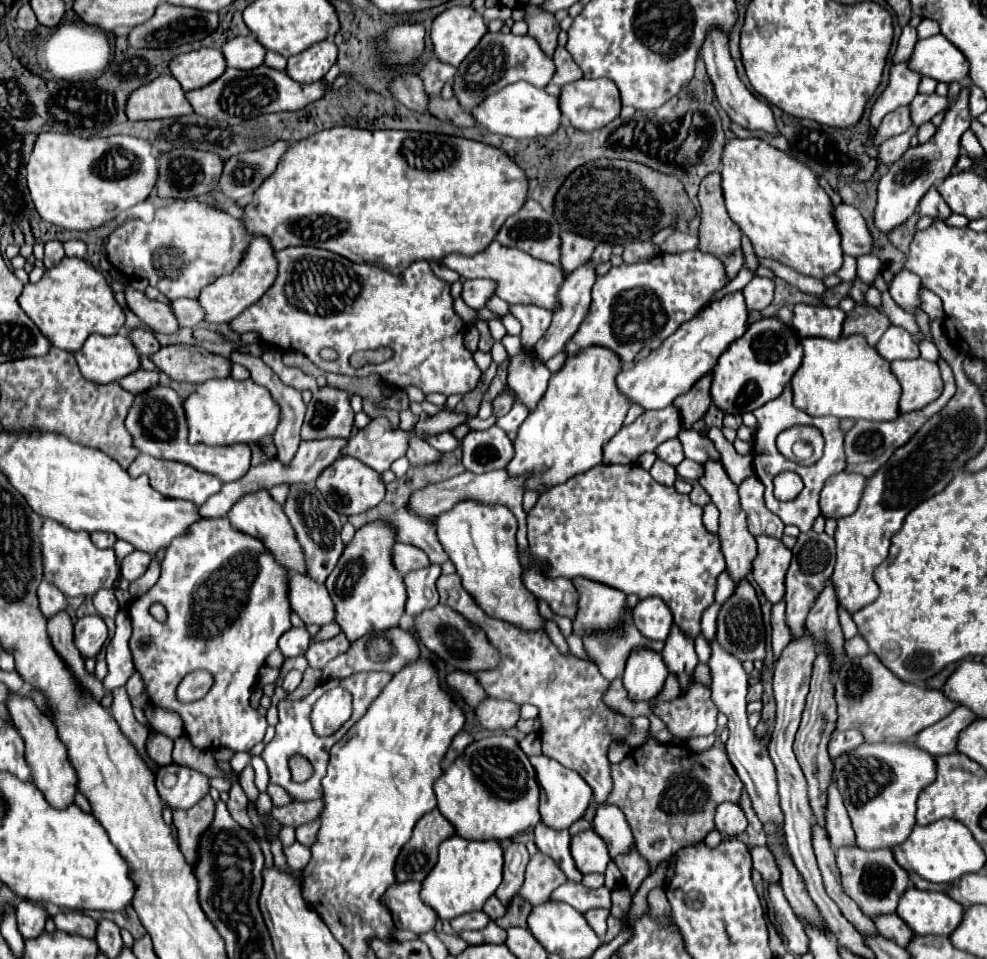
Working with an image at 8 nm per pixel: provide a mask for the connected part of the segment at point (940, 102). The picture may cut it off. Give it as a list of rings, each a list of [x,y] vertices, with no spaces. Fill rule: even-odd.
[[[917,94],[911,104],[909,104],[909,110],[911,110],[911,122],[913,126],[921,126],[923,122],[927,122],[931,116],[935,116],[937,112],[945,110],[949,104],[949,100],[945,96],[937,96],[937,94],[929,94],[929,96],[921,96]]]

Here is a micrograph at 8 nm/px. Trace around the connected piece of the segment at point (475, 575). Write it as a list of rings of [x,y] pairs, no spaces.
[[[477,500],[457,502],[451,510],[443,512],[437,522],[437,538],[443,542],[445,552],[461,576],[463,588],[475,602],[493,618],[507,620],[523,630],[543,628],[543,616],[537,610],[535,596],[523,586],[523,568],[517,554],[517,520],[509,508],[501,504],[481,504]]]

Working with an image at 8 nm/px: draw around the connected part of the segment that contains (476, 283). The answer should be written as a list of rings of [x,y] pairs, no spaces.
[[[467,280],[463,282],[463,292],[461,298],[465,300],[465,304],[469,308],[483,308],[487,298],[493,294],[495,290],[495,282],[491,280]]]

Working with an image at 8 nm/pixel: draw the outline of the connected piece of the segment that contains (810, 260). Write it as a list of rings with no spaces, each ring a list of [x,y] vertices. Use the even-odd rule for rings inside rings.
[[[733,138],[723,146],[721,154],[721,188],[731,220],[751,240],[759,258],[777,260],[797,270],[799,274],[815,278],[825,278],[841,268],[843,250],[839,248],[839,232],[835,230],[835,220],[831,218],[833,204],[825,190],[819,186],[817,176],[811,172],[811,168],[803,166],[803,162],[769,146],[765,140]]]

